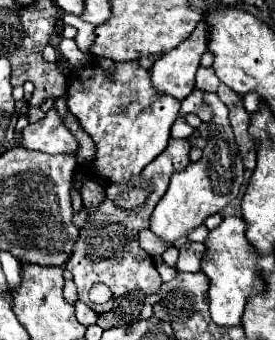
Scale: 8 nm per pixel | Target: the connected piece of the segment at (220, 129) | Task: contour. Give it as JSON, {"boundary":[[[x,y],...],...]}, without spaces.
{"boundary":[[[205,93],[203,101],[205,105],[211,107],[211,115],[213,115],[207,129],[207,145],[203,147],[203,157],[197,163],[189,163],[183,171],[171,177],[171,185],[167,193],[161,197],[159,205],[151,215],[151,231],[169,243],[173,243],[175,239],[187,235],[187,231],[201,225],[205,217],[219,213],[225,205],[229,205],[239,195],[239,189],[243,185],[245,167],[229,125],[229,109],[219,101],[215,93]]]}

